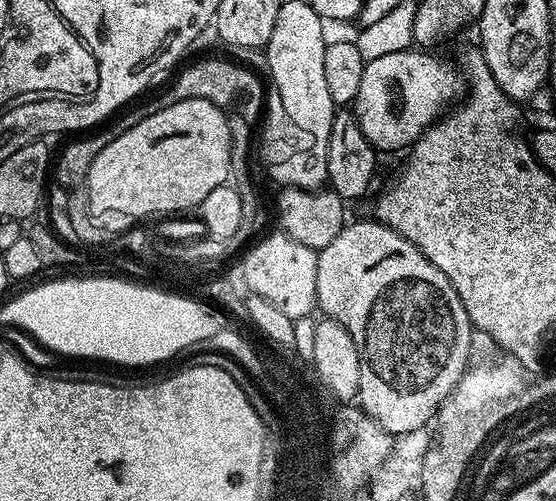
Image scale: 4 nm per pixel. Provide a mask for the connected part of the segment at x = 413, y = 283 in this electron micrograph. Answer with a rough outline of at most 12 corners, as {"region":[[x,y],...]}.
{"region":[[374,218],[318,249],[358,407],[427,428],[472,354],[449,278]]}

